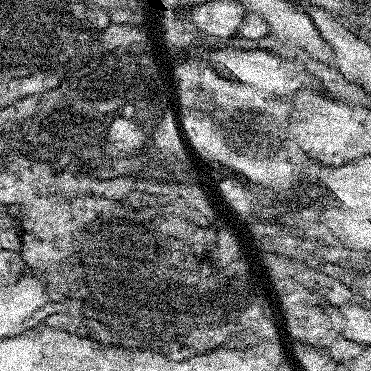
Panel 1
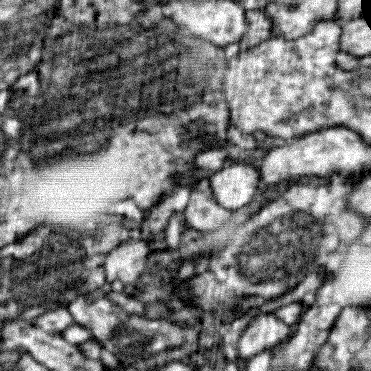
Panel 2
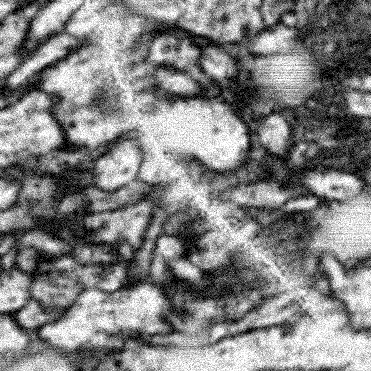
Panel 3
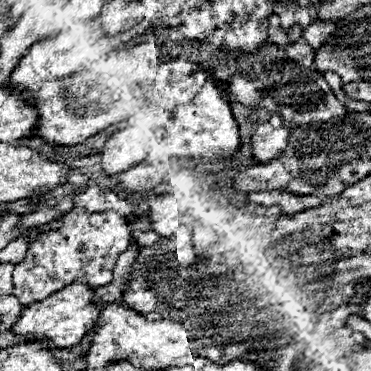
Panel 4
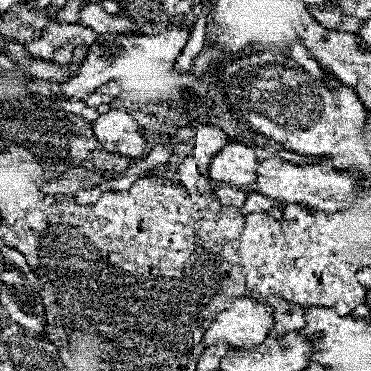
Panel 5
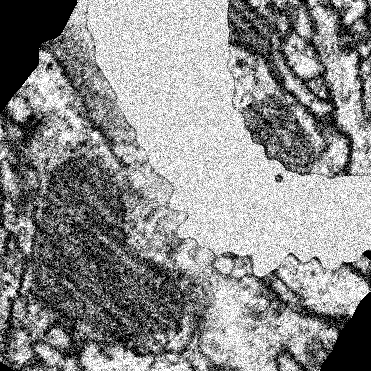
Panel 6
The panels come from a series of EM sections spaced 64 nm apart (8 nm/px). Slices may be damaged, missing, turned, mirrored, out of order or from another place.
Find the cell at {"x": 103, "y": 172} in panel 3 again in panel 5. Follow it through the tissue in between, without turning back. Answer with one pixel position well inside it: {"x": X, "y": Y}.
{"x": 237, "y": 166}

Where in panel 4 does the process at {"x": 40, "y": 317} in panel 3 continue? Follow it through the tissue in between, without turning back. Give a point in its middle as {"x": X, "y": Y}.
{"x": 7, "y": 309}

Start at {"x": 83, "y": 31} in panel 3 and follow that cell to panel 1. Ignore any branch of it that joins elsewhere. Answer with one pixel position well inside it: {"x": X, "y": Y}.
{"x": 250, "y": 28}

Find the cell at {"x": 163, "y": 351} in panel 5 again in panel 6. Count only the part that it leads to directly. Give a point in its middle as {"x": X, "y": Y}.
{"x": 99, "y": 266}

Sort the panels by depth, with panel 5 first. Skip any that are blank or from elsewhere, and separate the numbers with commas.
5, 2, 6, 4, 1, 3

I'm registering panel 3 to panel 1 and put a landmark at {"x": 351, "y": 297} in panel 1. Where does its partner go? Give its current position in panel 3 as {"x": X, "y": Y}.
{"x": 11, "y": 266}

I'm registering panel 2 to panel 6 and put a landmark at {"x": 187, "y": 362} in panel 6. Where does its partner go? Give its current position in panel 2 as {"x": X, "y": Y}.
{"x": 232, "y": 38}

